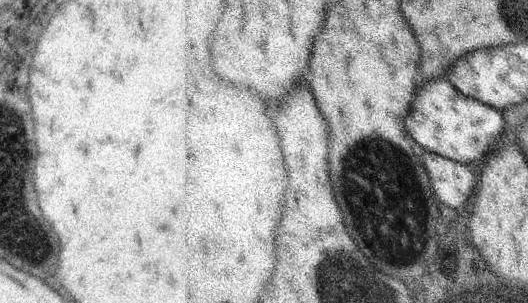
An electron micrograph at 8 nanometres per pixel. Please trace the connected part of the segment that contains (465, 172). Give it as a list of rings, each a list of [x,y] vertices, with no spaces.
[[[430,149],[426,150],[424,160],[436,194],[442,198],[442,202],[460,208],[470,200],[470,196],[476,195],[476,174],[466,164]]]

